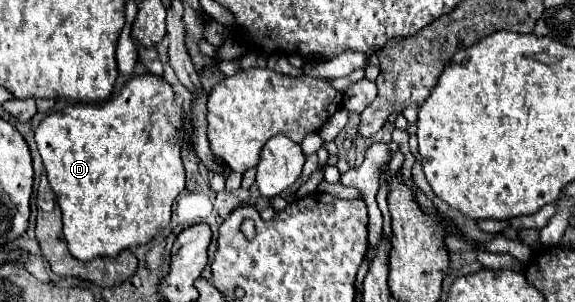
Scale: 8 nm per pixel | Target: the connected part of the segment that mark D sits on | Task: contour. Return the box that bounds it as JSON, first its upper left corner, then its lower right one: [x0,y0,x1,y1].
[35,73,185,261]

